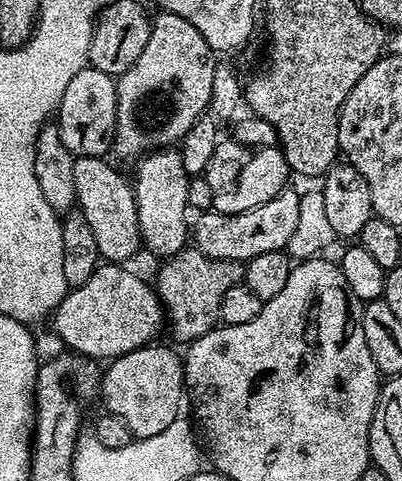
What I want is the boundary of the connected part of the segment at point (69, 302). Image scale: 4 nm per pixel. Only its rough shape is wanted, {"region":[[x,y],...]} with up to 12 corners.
{"region":[[120,262],[69,287],[50,317],[65,349],[97,362],[151,344],[156,289]]}

